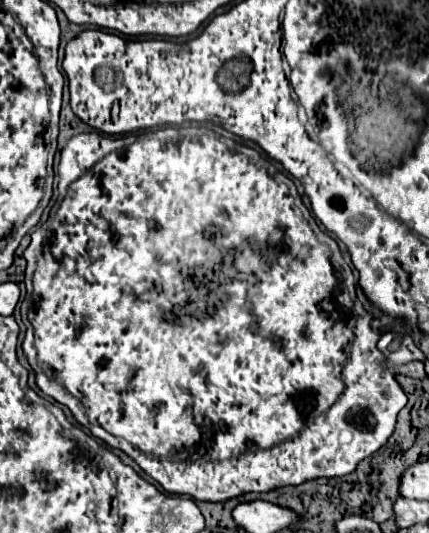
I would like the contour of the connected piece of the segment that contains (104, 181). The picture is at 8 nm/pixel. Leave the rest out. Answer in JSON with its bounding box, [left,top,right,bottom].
[21,129,408,503]

